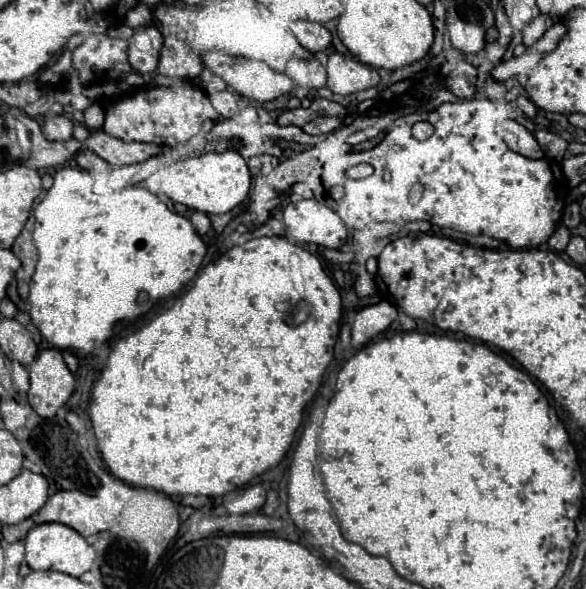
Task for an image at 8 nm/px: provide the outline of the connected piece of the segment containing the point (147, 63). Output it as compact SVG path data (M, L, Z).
M153 25L137 27L129 39L129 65L139 73L155 71L161 51L161 33Z

